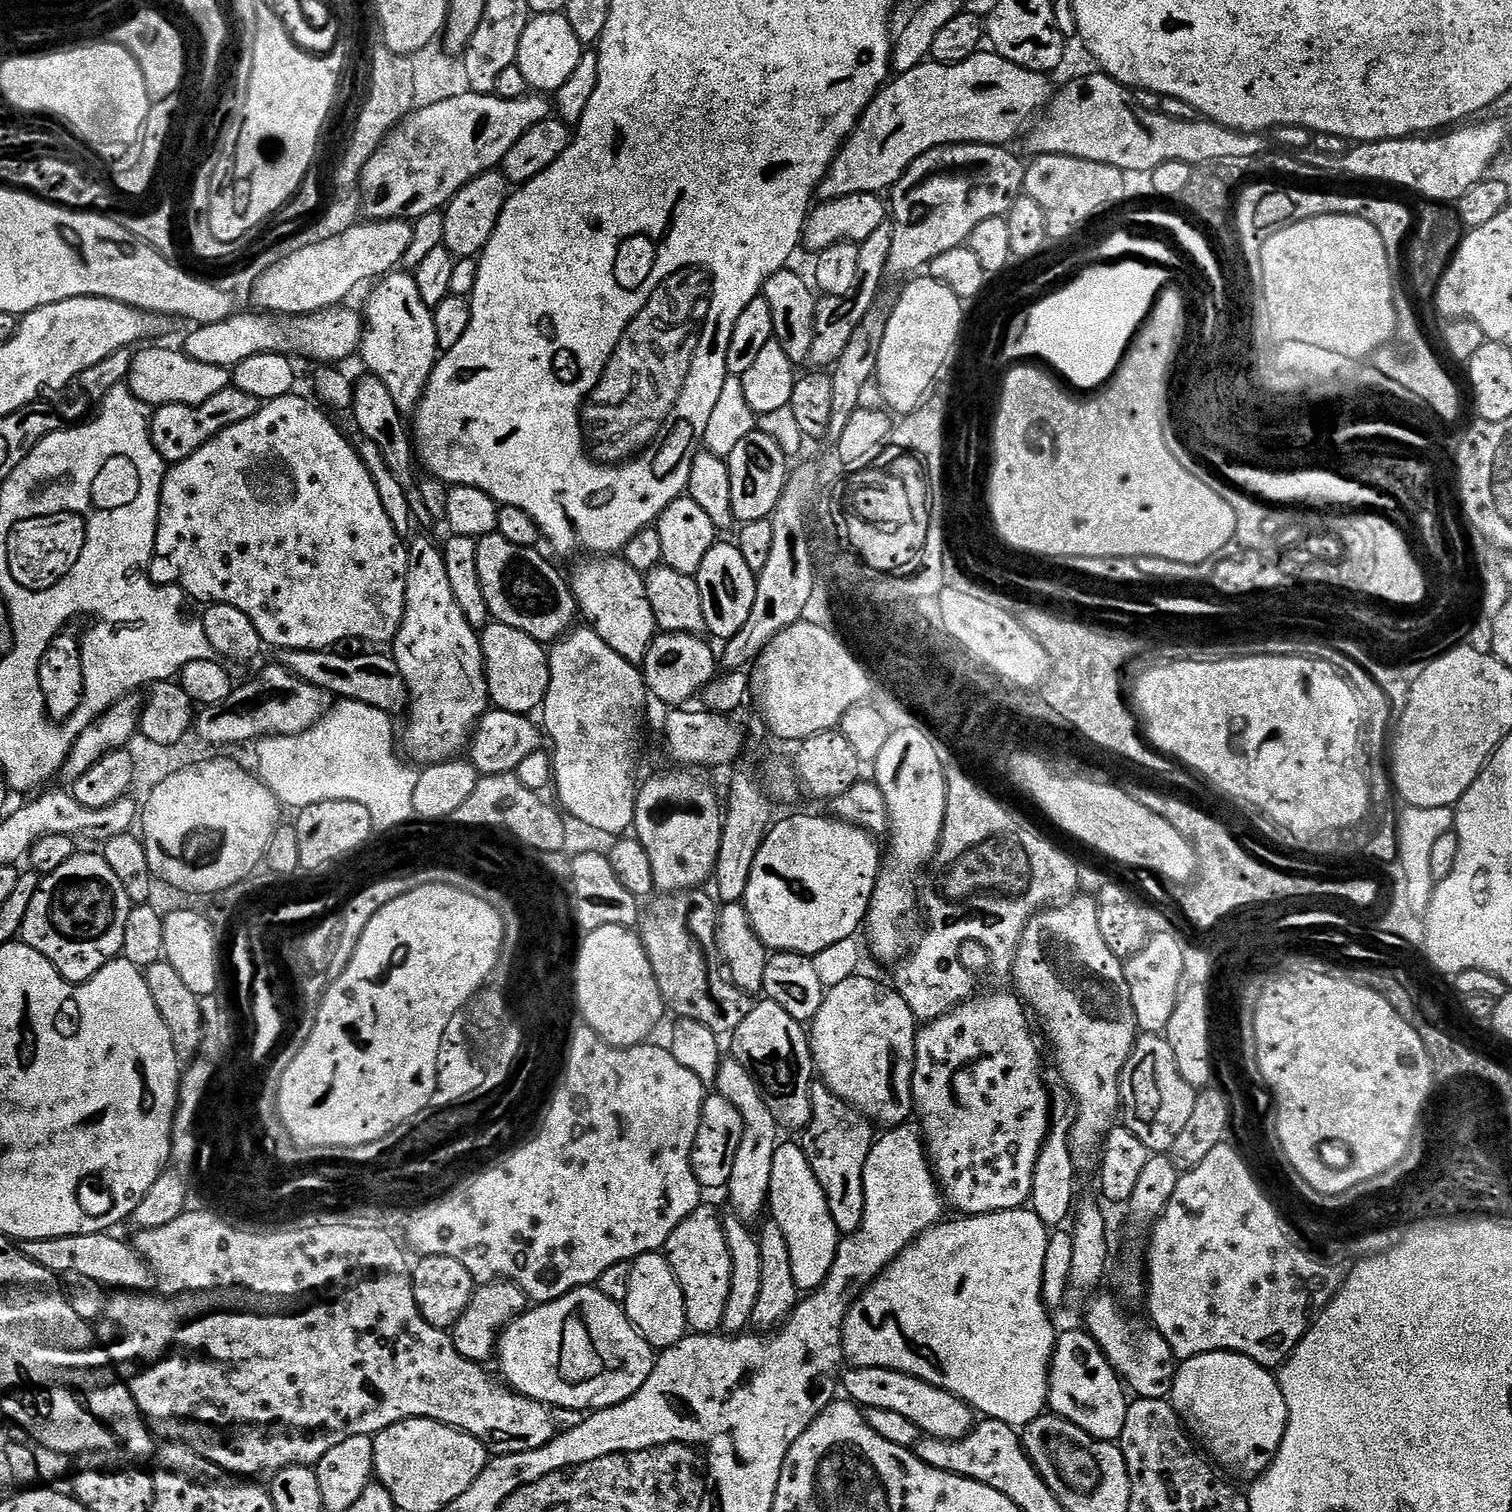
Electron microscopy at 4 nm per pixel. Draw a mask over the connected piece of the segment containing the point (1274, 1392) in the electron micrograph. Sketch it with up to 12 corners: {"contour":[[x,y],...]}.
{"contour":[[1237,1352],[1176,1369],[1170,1403],[1229,1477],[1286,1434],[1279,1379]]}

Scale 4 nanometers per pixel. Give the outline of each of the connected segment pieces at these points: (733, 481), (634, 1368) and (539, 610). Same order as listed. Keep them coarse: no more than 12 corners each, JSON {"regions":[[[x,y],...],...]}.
{"regions":[[[755,430],[727,456],[730,502],[745,525],[769,519],[790,471]],[[596,1286],[529,1307],[495,1359],[517,1396],[582,1413],[654,1350]],[[495,532],[476,549],[489,615],[545,646],[573,627],[569,581]]]}

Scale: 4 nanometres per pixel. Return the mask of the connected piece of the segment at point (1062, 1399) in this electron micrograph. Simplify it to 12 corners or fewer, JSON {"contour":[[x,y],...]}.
{"contour":[[1061,1331],[1047,1407],[1119,1441],[1130,1403],[1087,1331]]}

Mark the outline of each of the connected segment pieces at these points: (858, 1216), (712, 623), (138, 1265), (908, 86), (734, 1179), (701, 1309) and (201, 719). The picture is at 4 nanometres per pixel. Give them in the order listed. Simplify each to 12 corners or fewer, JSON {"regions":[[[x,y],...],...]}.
{"regions":[[[813,1083],[802,1147],[845,1237],[864,1217],[867,1116]],[[717,542],[695,577],[707,635],[734,638],[754,610],[757,573]],[[108,1232],[19,1241],[57,1278],[147,1293],[154,1273]],[[995,50],[885,83],[819,199],[887,193],[947,144],[1011,145],[1050,99]],[[721,1059],[714,1088],[744,1127],[726,1193],[752,1226],[782,1132],[757,1079]],[[701,1206],[663,1251],[689,1329],[720,1332],[730,1296],[721,1213]],[[283,666],[199,709],[205,745],[297,736],[326,693]]]}

